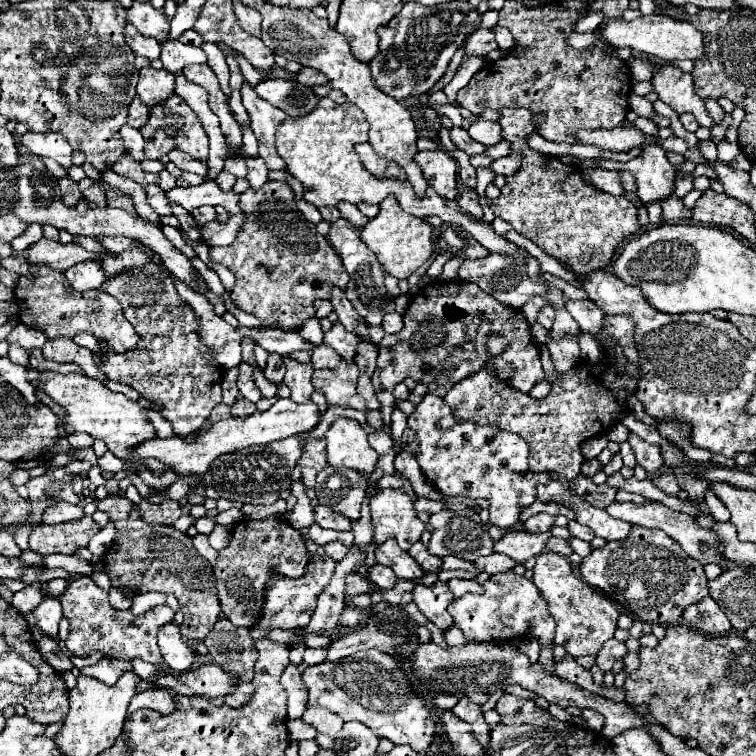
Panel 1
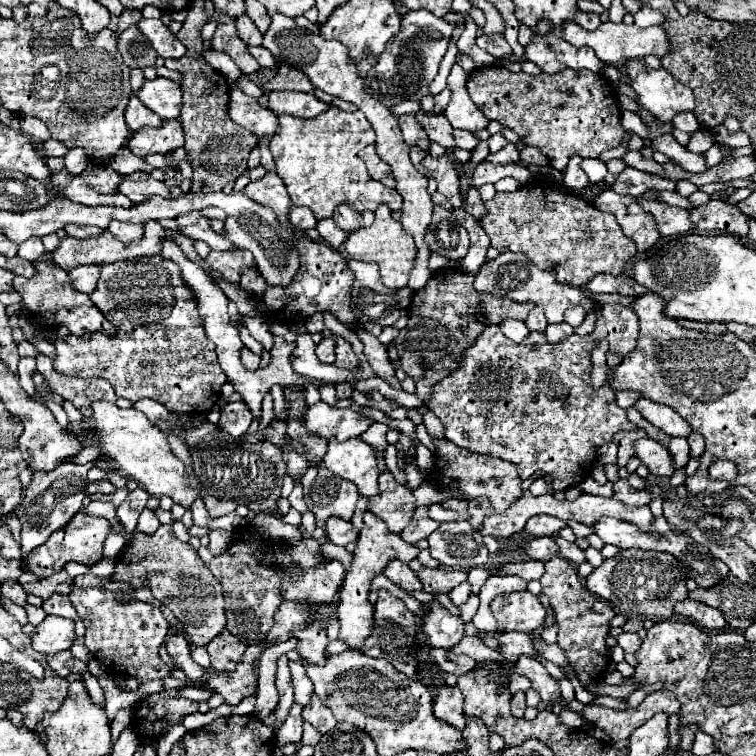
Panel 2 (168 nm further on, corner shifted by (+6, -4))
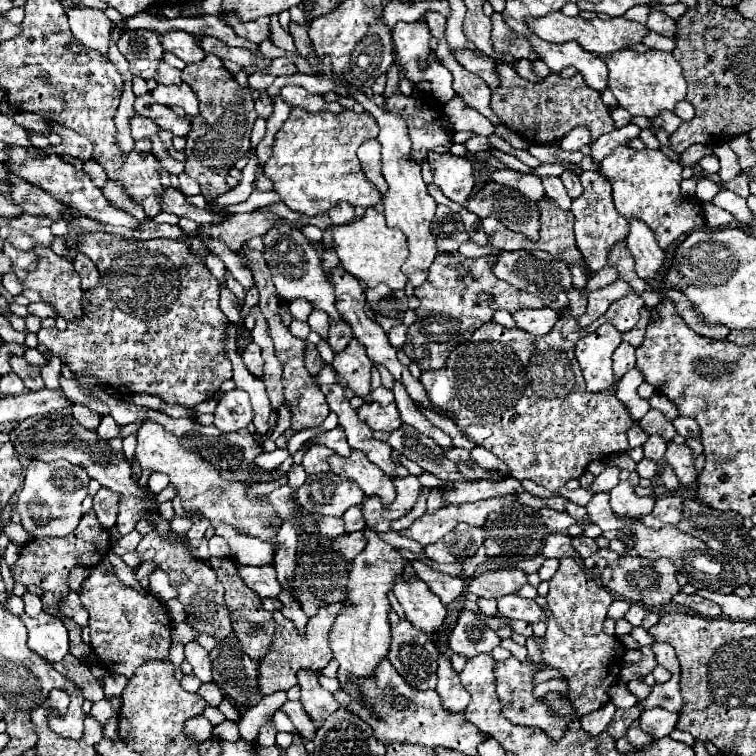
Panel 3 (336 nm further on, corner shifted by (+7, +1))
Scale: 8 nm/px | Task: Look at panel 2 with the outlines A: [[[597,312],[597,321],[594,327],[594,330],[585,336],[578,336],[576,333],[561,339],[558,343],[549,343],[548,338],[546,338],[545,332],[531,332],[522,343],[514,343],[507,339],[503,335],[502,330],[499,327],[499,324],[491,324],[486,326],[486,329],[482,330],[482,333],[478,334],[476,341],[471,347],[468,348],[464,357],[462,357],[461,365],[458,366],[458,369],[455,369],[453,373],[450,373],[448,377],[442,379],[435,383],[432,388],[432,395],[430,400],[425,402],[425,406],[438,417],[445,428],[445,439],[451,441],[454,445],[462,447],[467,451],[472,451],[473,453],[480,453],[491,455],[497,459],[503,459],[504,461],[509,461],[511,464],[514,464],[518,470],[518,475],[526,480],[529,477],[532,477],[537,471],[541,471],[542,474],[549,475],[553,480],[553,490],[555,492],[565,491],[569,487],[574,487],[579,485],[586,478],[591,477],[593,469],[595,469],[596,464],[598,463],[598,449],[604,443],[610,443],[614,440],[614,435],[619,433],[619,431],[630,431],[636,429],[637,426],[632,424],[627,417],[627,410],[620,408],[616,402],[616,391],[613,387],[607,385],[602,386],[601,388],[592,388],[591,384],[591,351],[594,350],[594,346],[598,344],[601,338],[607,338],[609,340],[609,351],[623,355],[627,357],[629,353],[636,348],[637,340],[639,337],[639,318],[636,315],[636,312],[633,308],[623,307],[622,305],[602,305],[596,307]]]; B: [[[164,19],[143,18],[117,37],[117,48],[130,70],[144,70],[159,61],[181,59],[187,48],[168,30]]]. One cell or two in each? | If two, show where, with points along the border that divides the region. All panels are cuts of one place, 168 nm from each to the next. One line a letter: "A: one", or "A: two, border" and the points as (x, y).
A: one
B: two, border (137, 24), (136, 26), (153, 46), (160, 60)

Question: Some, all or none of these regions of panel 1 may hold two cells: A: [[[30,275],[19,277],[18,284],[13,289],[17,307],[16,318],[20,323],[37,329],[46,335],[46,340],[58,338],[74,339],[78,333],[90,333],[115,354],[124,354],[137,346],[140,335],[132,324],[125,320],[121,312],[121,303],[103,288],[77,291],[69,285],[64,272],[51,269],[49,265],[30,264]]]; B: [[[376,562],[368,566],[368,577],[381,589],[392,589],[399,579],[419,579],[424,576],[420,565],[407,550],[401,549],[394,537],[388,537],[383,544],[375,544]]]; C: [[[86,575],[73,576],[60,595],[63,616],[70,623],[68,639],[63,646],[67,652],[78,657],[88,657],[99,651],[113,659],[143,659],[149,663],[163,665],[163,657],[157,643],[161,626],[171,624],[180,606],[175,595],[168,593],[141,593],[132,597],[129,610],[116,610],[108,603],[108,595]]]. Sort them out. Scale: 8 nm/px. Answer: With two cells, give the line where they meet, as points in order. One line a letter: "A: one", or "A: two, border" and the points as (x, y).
A: one
B: two, border (376, 562), (390, 567), (399, 578)
C: two, border (128, 610), (136, 615), (140, 615), (156, 605), (167, 604), (174, 612)

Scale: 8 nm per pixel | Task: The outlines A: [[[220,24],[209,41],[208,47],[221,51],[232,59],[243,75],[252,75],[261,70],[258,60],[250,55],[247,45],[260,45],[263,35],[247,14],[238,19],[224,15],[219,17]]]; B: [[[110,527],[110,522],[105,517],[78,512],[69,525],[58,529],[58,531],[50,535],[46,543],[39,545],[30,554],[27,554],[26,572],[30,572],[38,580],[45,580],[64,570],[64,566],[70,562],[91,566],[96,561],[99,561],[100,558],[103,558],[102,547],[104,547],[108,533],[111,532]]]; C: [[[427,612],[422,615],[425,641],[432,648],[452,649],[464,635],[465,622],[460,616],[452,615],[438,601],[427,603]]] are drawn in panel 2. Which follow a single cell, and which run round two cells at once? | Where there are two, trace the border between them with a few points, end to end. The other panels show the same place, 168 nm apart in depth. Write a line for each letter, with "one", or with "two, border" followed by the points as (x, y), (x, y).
A: two, border (235, 20), (236, 33), (247, 44)
B: one
C: one

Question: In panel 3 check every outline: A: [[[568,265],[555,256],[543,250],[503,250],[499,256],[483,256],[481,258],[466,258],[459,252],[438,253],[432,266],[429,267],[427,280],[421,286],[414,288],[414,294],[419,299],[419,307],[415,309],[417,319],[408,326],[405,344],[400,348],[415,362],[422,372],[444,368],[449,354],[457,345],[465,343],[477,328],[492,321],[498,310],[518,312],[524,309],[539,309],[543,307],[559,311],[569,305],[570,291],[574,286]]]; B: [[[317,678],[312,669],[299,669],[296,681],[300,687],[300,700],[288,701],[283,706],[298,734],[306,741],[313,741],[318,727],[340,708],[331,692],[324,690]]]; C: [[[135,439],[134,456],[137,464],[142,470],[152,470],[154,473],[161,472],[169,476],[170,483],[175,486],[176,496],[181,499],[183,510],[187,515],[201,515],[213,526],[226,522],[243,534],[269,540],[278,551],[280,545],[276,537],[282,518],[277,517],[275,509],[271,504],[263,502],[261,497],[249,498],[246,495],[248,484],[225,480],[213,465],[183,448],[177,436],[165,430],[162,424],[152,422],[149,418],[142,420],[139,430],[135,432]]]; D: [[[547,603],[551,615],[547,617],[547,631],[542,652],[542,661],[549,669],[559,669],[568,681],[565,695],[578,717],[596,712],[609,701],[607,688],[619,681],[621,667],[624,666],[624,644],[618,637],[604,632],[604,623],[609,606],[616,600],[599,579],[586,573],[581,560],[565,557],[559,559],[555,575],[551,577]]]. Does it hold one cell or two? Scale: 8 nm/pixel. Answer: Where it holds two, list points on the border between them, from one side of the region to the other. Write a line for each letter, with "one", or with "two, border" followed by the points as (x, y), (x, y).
A: two, border (496, 257), (490, 271), (518, 289), (535, 293), (543, 301), (544, 306)
B: two, border (300, 700), (310, 719), (318, 726)
C: one
D: one

